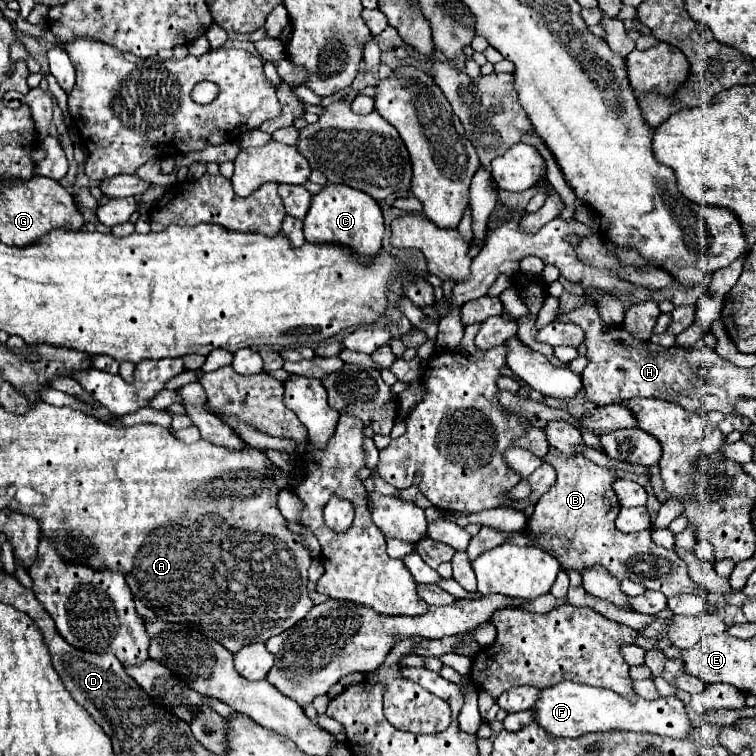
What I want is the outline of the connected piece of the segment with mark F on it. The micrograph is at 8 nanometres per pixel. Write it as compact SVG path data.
M559 682L555 686L543 688L539 698L533 704L535 722L551 736L557 738L577 738L589 732L607 732L607 730L635 730L635 732L651 732L669 738L683 738L689 736L693 730L691 722L687 720L685 706L679 698L661 698L661 700L643 700L637 698L635 702L623 700L623 696L589 684L579 682Z

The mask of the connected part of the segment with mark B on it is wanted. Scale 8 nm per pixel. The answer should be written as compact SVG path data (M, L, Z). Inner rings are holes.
M549 448L545 460L555 468L555 484L539 498L535 512L527 522L527 536L551 552L561 566L583 572L589 566L603 566L619 580L629 578L643 582L647 590L663 592L667 598L677 594L697 594L707 600L707 588L693 582L687 564L667 548L657 546L651 540L649 530L625 534L615 528L615 516L619 514L619 500L611 488L617 478L615 472L593 464L581 454L567 456Z

